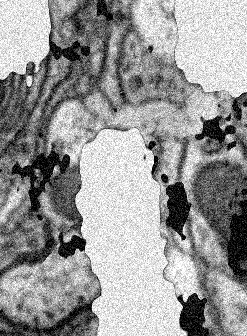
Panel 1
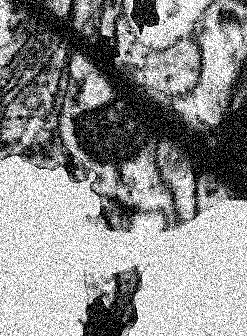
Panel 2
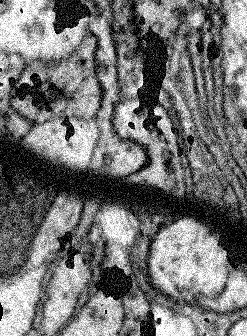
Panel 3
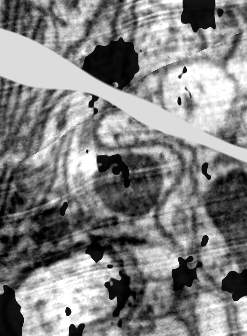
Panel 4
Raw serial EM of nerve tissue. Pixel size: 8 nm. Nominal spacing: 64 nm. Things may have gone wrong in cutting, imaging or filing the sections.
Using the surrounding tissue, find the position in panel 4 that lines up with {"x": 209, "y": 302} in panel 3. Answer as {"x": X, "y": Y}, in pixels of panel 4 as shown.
{"x": 63, "y": 334}

